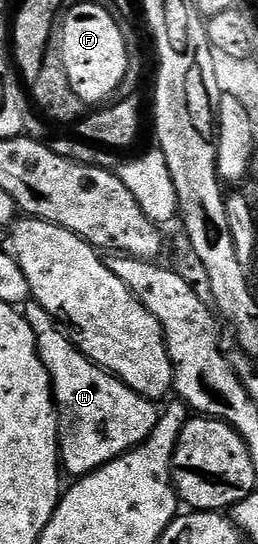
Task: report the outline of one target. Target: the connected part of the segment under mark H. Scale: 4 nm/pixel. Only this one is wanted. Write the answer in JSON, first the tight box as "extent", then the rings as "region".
{"extent":[22,301,158,479],"region":[[[37,301],[24,302],[22,312],[36,336],[38,355],[52,380],[56,416],[60,418],[60,459],[65,474],[79,479],[114,458],[144,444],[156,430],[158,409],[118,377],[95,365],[81,353],[67,332]]]}

